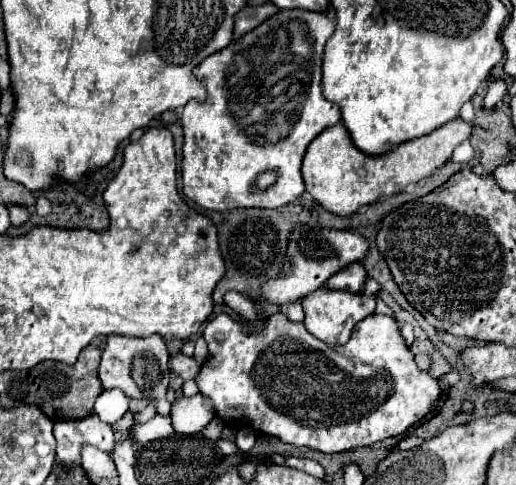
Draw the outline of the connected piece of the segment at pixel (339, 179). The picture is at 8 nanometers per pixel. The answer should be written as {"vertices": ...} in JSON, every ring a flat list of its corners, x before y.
{"vertices":[[455,118,427,136,399,144,393,152,387,152,383,156,367,156,361,150,357,150,357,146,349,138,347,128,339,122,337,126,323,130,309,144,301,168,303,182,307,186,307,192,325,210,337,216,351,216,361,206,375,204,381,196,397,194,405,186,417,184,419,180,431,176,433,170,443,166,451,158,453,150,471,136,471,130,471,124,463,122,461,118]]}

